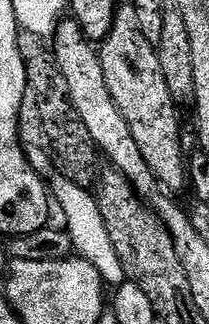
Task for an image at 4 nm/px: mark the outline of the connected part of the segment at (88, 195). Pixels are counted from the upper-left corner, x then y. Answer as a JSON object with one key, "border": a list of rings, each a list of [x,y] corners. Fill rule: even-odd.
{"border":[[[26,138],[22,142],[22,147],[28,163],[35,169],[37,175],[46,181],[56,206],[58,203],[65,217],[63,227],[71,237],[74,252],[95,266],[106,286],[113,289],[120,287],[127,281],[125,270],[122,262],[119,261],[118,254],[115,253],[114,246],[110,243],[106,223],[103,221],[102,213],[99,212],[96,196],[88,188],[75,185],[70,178],[59,173],[52,154],[42,142],[37,143]]]}

